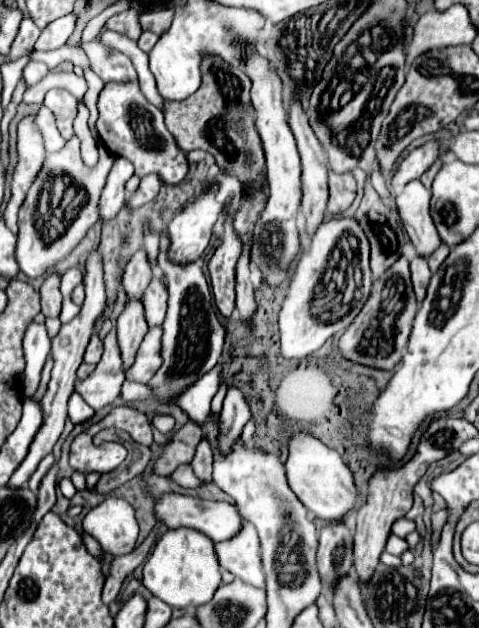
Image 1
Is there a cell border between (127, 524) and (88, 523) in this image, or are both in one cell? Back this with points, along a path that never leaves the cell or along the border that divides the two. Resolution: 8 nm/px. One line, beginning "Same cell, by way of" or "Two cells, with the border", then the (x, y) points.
Same cell, by way of (125, 523)

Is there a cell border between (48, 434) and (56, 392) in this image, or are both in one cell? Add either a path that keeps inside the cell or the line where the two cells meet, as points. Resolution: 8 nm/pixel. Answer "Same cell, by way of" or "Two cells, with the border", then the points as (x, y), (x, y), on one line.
Same cell, by way of (56, 413)

